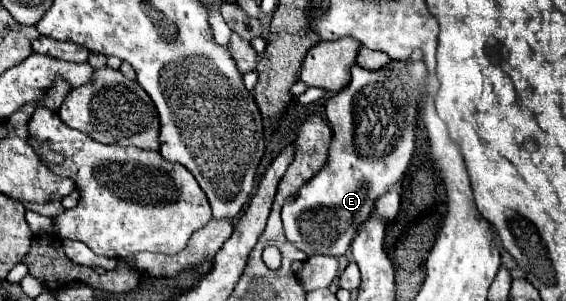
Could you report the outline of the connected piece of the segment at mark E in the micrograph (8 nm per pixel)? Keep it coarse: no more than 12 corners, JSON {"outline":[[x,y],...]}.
{"outline":[[424,61],[352,67],[286,239],[344,255],[414,151]]}

